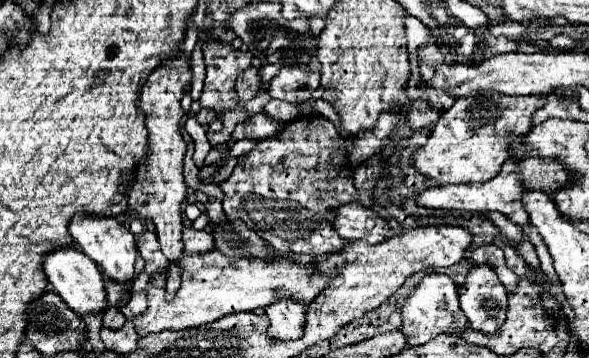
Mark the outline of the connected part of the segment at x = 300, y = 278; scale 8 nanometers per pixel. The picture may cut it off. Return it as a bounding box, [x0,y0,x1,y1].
[133,230,327,336]

